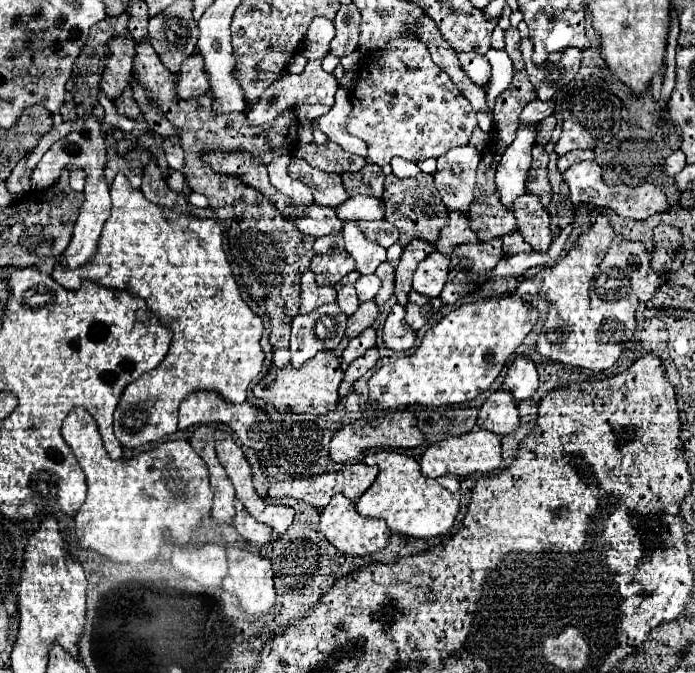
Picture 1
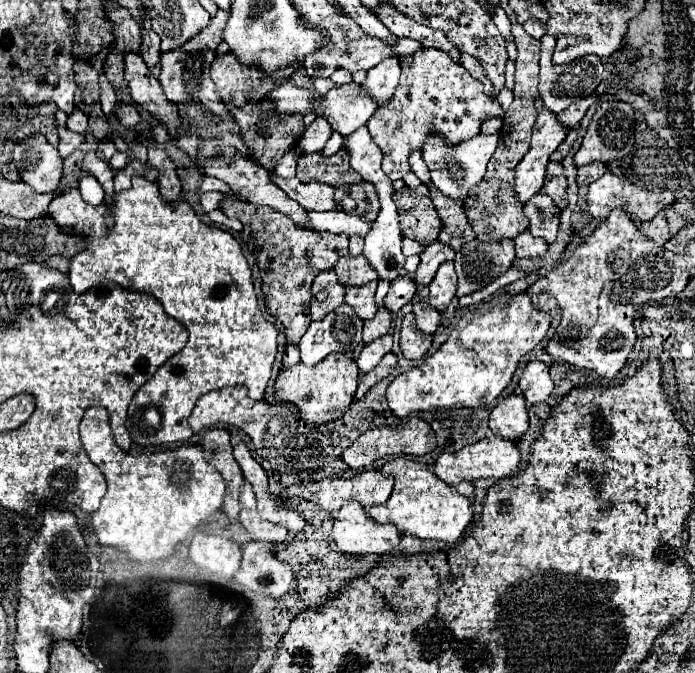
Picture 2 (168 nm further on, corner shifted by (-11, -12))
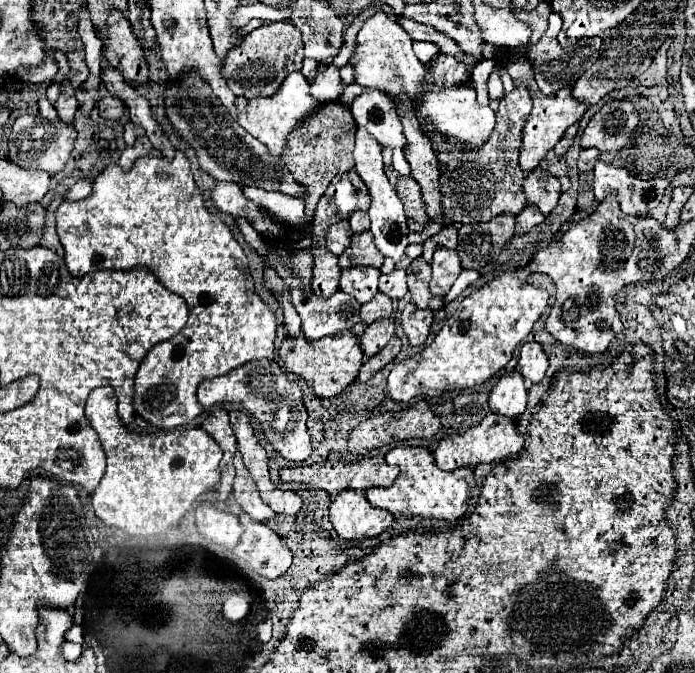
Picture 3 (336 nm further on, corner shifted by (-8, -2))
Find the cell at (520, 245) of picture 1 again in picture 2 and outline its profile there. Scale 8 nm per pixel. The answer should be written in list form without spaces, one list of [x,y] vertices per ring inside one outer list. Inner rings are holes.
[[[524,230],[520,236],[516,236],[514,244],[516,244],[516,256],[518,258],[544,256],[548,250],[548,244],[544,244],[544,240],[536,240],[528,230]]]

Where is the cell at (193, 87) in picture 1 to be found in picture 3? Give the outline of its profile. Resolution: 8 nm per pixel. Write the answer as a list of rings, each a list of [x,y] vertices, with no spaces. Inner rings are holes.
[[[267,22],[261,28],[249,32],[239,46],[235,46],[223,60],[223,74],[237,96],[257,98],[273,96],[281,82],[295,70],[301,70],[303,62],[301,32],[293,22]]]

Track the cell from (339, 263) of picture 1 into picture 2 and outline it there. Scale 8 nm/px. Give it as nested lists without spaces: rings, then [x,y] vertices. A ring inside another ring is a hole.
[[[344,256],[336,262],[332,270],[336,272],[342,286],[362,286],[370,280],[376,280],[376,272],[372,272],[364,256],[356,256],[356,258]]]

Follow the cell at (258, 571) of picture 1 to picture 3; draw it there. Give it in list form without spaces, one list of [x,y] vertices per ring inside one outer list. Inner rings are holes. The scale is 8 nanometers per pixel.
[[[241,512],[239,520],[245,532],[235,548],[235,554],[265,578],[273,580],[283,576],[291,566],[291,550],[267,524],[253,522],[245,512]]]

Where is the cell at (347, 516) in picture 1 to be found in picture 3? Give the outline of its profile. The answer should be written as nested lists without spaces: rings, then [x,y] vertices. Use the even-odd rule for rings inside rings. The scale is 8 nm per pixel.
[[[343,490],[329,508],[331,524],[341,538],[375,538],[393,524],[393,514],[375,508],[365,498],[365,492]]]

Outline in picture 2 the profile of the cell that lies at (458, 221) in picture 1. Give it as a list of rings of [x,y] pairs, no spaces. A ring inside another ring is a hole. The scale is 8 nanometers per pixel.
[[[430,184],[430,194],[432,194],[432,202],[436,206],[436,212],[440,214],[444,228],[438,236],[438,240],[446,246],[450,246],[454,252],[458,252],[466,242],[472,242],[474,230],[468,224],[466,212],[460,204],[456,204],[456,200],[448,200],[446,196],[440,196],[440,192],[436,192],[436,188]]]

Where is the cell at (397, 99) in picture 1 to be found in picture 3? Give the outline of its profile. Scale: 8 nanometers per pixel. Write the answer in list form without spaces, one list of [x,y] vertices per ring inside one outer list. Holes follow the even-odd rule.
[[[495,71],[488,79],[488,93],[490,99],[501,99],[504,96],[504,89],[500,76]]]

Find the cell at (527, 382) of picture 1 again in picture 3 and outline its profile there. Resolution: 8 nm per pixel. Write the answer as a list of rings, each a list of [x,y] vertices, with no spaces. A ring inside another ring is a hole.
[[[525,342],[521,346],[521,356],[519,356],[517,370],[523,374],[523,378],[529,384],[541,382],[543,376],[545,376],[547,366],[549,366],[549,362],[547,362],[547,356],[545,356],[539,342]]]

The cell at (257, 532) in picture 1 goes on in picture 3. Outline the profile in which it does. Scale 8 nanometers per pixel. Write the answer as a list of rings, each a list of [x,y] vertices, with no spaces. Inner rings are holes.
[[[239,452],[233,458],[233,466],[235,466],[235,472],[237,472],[235,482],[233,482],[233,496],[235,496],[237,504],[243,508],[243,512],[247,512],[257,522],[265,522],[265,520],[273,518],[275,512],[261,500],[259,490],[257,490],[253,478],[251,478],[249,470],[245,468]]]

